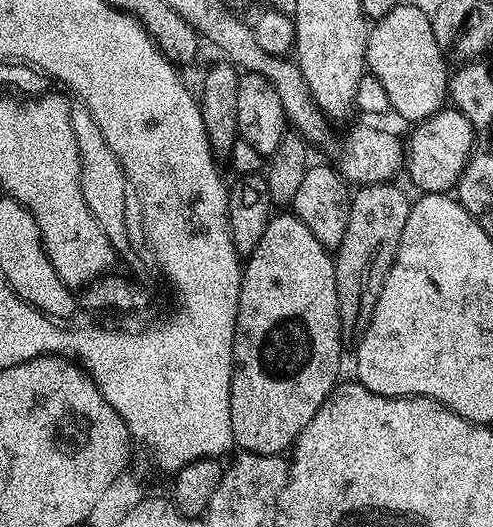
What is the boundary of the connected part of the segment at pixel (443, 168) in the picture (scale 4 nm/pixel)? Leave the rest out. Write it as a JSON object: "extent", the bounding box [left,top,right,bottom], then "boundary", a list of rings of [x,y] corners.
{"extent":[404,109,474,195],"boundary":[[[443,109],[432,117],[413,124],[414,132],[404,143],[404,171],[419,188],[428,195],[445,195],[458,185],[466,162],[474,151],[474,126],[464,112],[457,109]]]}

